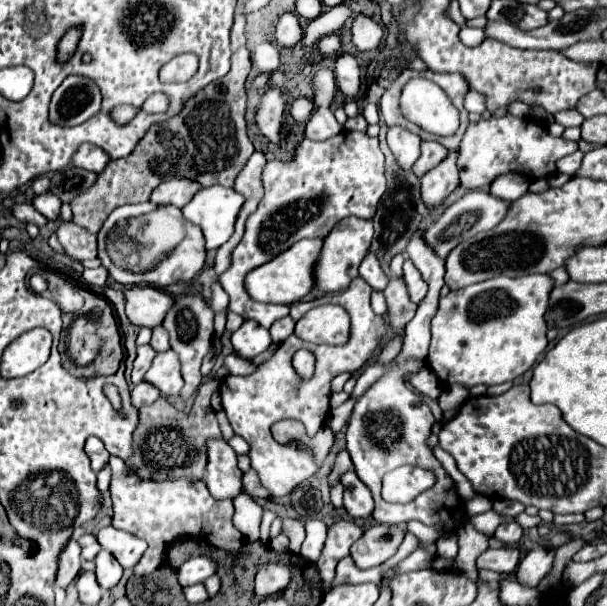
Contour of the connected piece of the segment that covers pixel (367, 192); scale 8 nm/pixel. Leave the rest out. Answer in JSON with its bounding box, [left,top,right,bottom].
[219,131,385,329]

